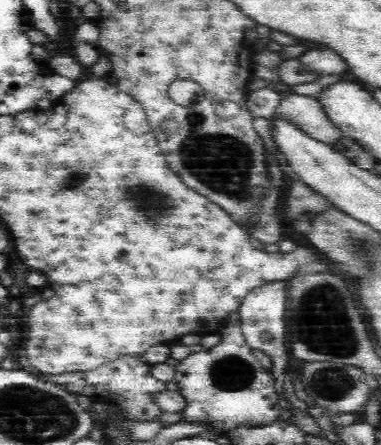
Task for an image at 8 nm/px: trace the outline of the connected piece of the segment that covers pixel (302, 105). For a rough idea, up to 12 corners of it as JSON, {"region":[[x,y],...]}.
{"region":[[290,93],[274,116],[330,145],[342,132],[319,101]]}

